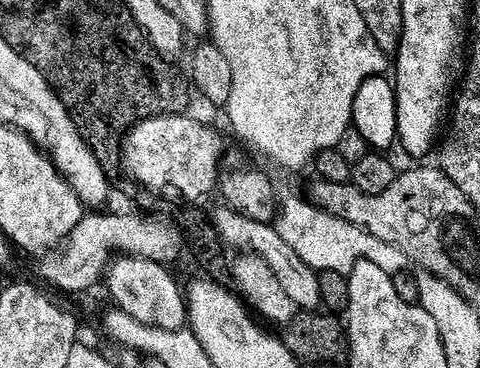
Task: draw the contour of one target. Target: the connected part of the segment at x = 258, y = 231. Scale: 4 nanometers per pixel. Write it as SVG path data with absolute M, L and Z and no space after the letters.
M228 207L220 208L211 213L211 220L213 226L217 228L217 236L221 238L222 242L228 248L230 245L231 248L237 249L233 251L256 253L257 256L263 258L270 265L271 271L275 271L279 283L283 283L283 291L287 291L287 295L291 295L298 310L316 310L320 306L317 304L321 301L321 281L317 278L320 277L318 270L303 263L303 259L299 259L299 255L295 255L295 251L291 251L291 247L287 247L283 235L279 235L279 231L272 224L247 219L241 213L236 213Z

